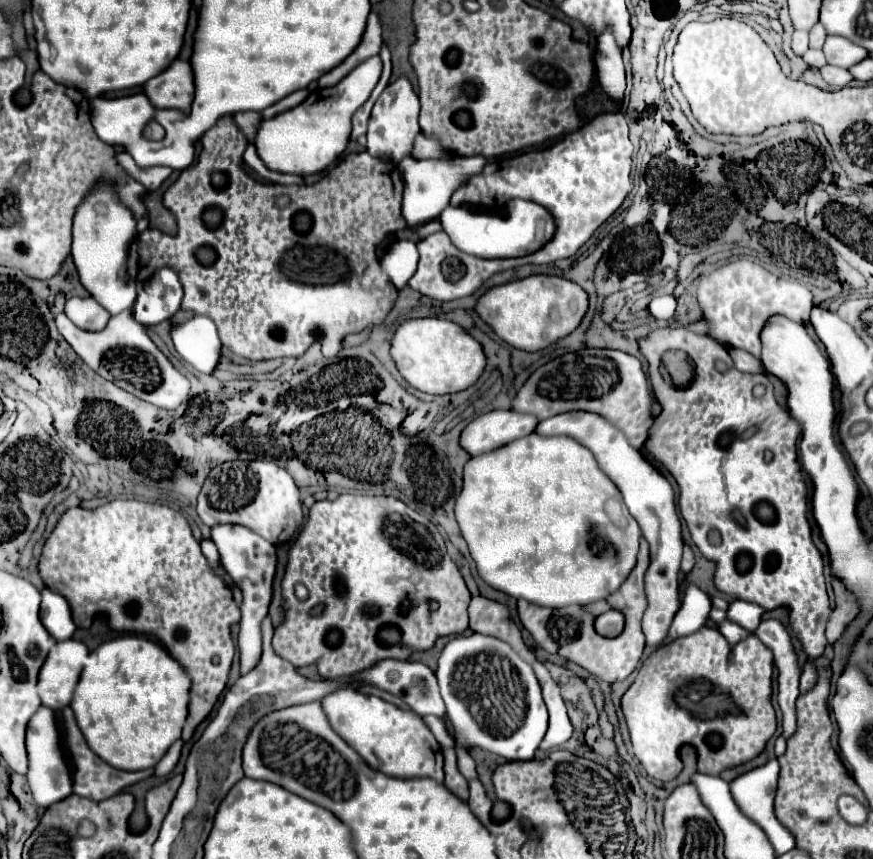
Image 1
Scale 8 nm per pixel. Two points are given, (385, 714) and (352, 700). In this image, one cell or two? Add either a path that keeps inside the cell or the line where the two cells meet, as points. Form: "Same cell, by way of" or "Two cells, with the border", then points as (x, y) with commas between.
Same cell, by way of (368, 718)

